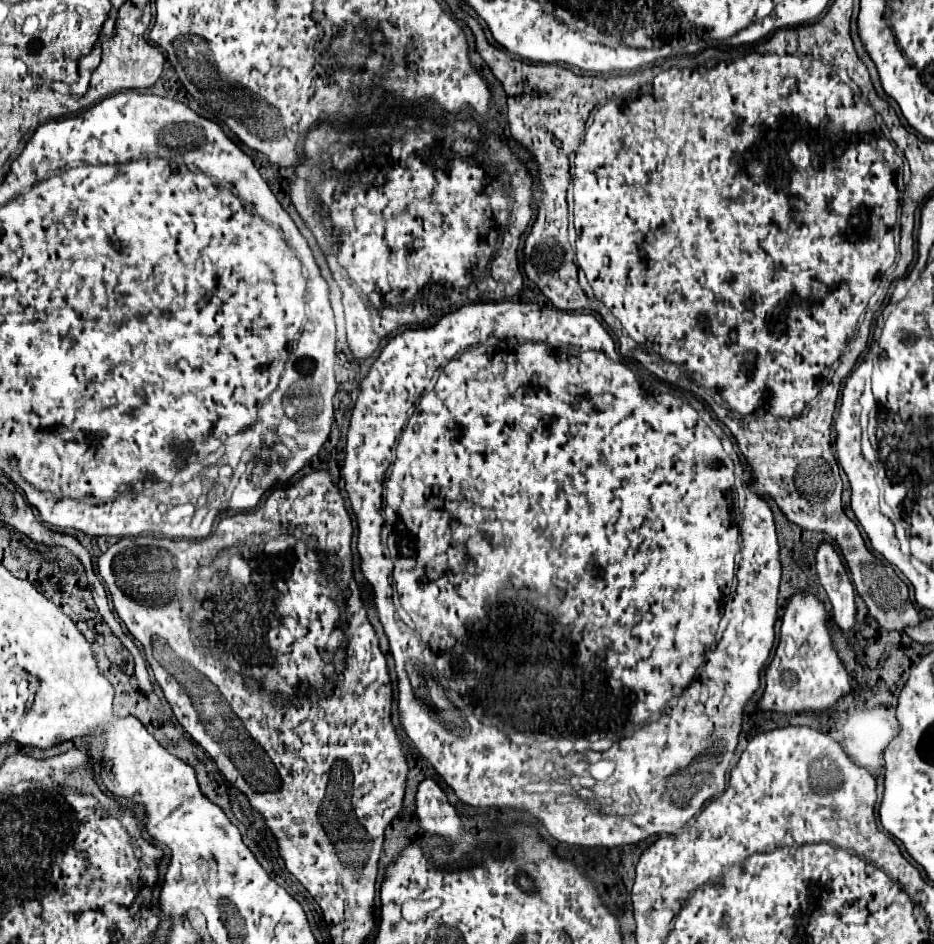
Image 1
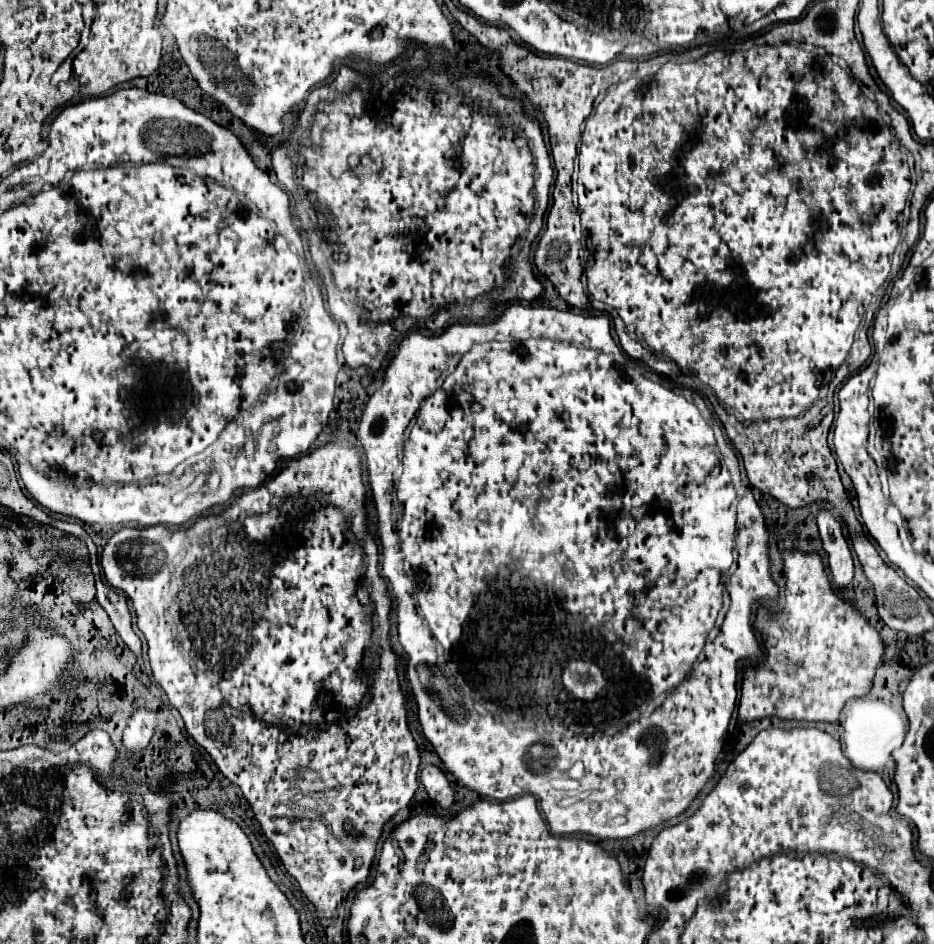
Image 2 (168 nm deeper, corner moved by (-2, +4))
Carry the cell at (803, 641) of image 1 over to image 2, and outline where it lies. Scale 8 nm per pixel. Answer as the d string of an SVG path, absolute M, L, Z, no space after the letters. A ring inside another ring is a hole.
M783 550L783 578L785 578L785 598L787 606L783 610L783 628L776 629L777 623L772 616L760 607L757 611L754 628L762 638L762 645L766 652L775 650L771 642L777 642L777 656L775 662L765 662L763 668L755 668L755 680L759 682L759 700L755 704L755 714L761 718L775 716L781 720L805 720L805 722L835 722L839 718L841 708L851 698L861 698L869 694L873 686L873 676L877 668L883 666L885 644L881 634L869 620L863 616L861 610L855 608L853 602L841 598L837 590L831 586L823 560L817 552L801 552L801 550Z

